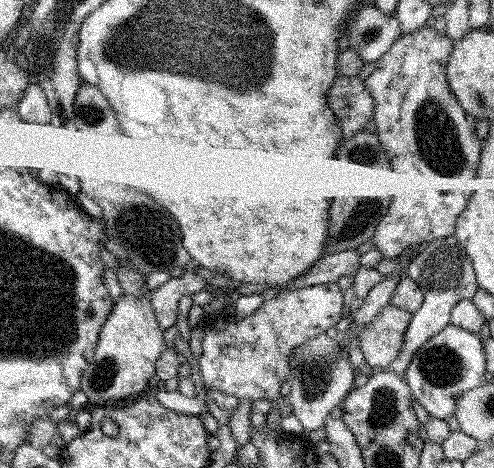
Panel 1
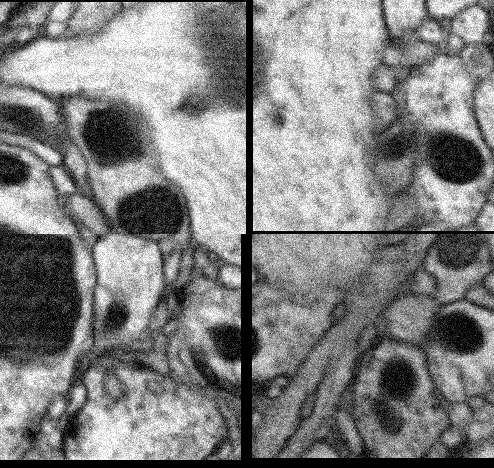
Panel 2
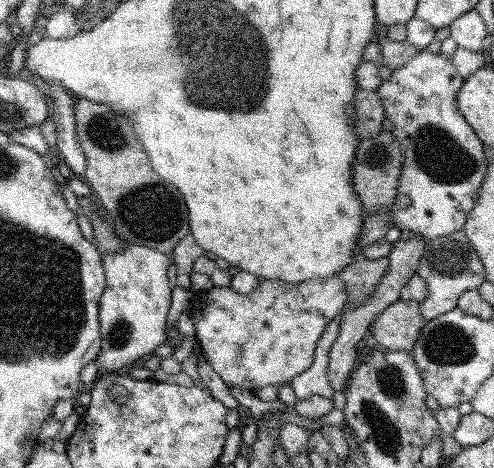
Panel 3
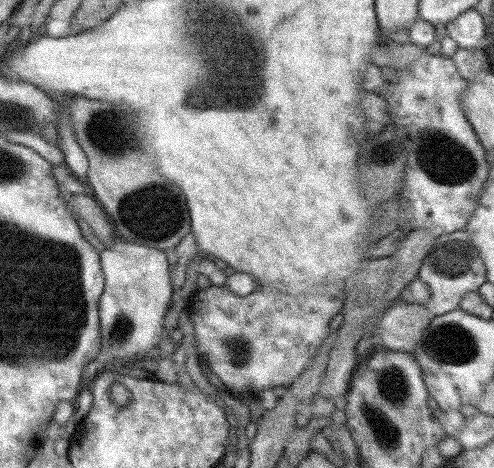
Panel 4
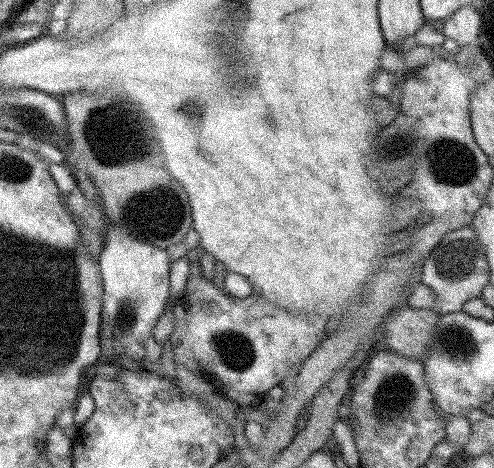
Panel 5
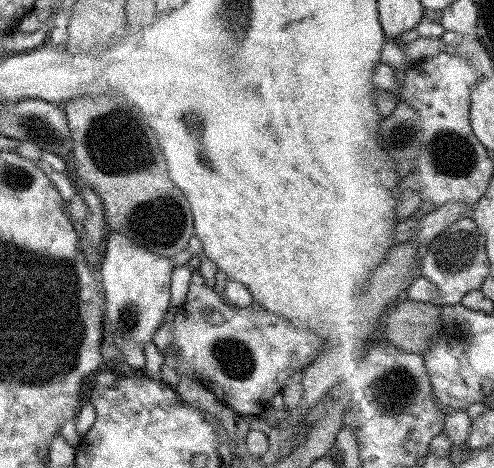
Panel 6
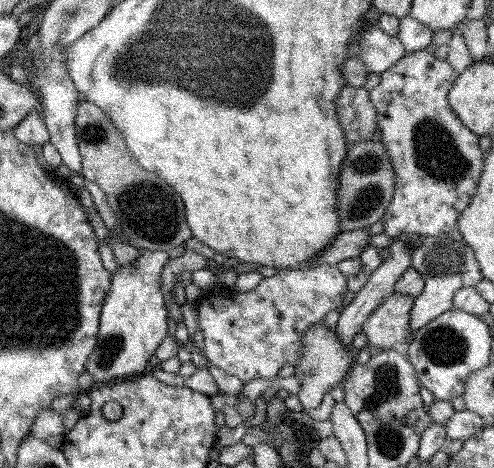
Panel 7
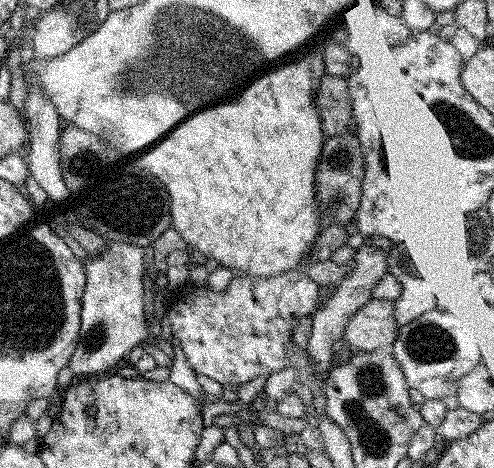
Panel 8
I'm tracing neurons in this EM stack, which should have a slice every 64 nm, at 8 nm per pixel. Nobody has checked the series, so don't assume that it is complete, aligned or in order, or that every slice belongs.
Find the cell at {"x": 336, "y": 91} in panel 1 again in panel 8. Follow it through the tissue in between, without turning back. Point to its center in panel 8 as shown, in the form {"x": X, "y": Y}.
{"x": 334, "y": 103}

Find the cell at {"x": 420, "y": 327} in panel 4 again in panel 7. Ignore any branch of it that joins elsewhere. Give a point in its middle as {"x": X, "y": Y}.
{"x": 389, "y": 326}

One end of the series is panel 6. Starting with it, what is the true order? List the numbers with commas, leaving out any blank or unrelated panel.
6, 5, 2, 4, 3, 8, 7, 1

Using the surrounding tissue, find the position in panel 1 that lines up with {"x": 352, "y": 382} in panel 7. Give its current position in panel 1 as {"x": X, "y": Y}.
{"x": 351, "y": 404}

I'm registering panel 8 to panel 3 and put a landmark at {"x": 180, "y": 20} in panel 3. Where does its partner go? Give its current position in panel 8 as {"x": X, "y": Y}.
{"x": 170, "y": 33}

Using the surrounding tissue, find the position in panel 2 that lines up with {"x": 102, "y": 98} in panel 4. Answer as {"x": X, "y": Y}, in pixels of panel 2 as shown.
{"x": 100, "y": 99}

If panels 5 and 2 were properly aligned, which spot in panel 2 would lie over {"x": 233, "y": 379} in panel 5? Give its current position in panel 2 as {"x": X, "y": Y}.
{"x": 226, "y": 371}

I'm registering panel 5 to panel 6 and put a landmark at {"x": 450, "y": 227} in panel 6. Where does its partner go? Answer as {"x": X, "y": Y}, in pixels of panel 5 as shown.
{"x": 451, "y": 235}

